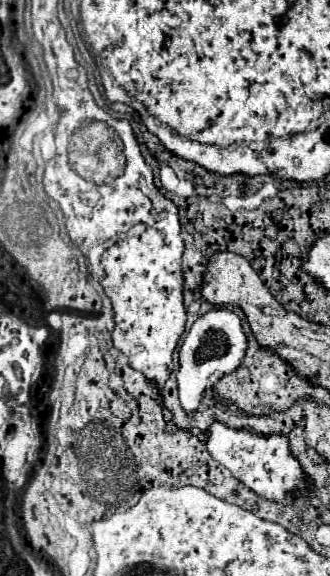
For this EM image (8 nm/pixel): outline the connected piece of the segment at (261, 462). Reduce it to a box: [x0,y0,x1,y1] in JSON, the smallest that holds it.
[191,422,309,502]

